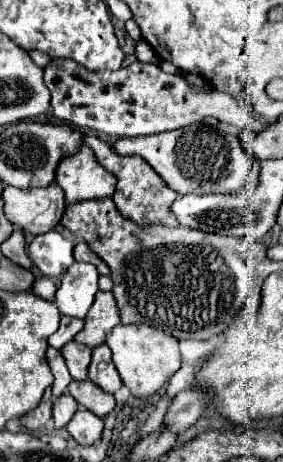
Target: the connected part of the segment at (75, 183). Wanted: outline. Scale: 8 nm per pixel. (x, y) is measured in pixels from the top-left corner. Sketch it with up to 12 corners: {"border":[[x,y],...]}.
{"border":[[85,144],[57,164],[69,204],[107,198],[115,176]]}

